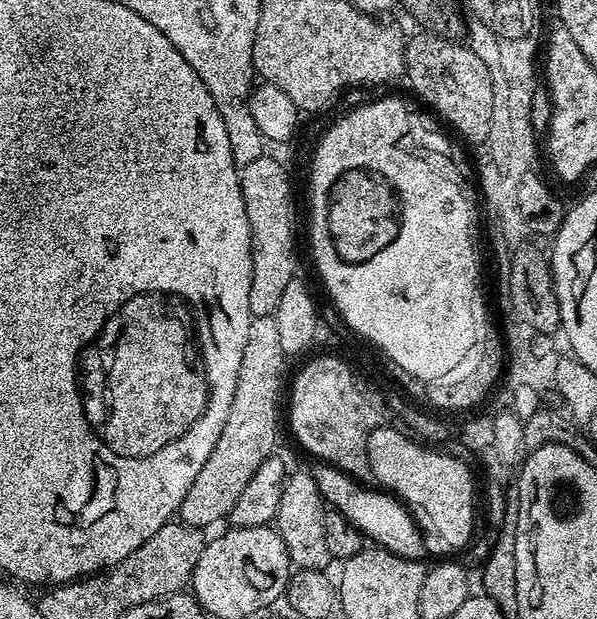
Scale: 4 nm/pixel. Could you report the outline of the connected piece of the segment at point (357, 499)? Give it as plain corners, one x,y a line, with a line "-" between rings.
320,463
316,469
312,469
312,476
317,482
317,488
322,494
324,503
327,503
334,511
357,526
359,532
363,533
374,545
383,547
387,552
405,557
407,561
424,561
427,554
425,538
411,518
412,513
408,507
392,493
373,486
360,483
345,472
340,471
328,463

